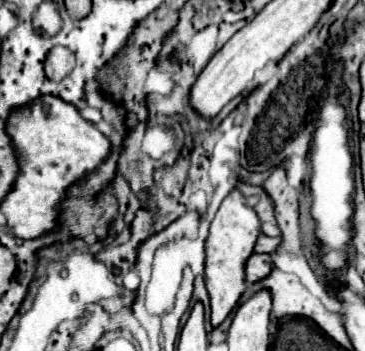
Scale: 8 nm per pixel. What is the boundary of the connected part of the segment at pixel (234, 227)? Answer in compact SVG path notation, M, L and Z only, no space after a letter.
M231 190L211 222L209 238L205 244L205 254L207 254L205 284L211 298L211 326L213 328L217 328L229 316L229 312L235 308L235 304L247 290L245 264L251 258L259 236L261 236L261 222L259 222L257 212L251 208L247 198L239 190Z

